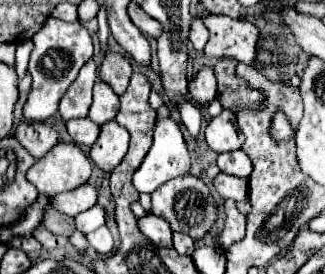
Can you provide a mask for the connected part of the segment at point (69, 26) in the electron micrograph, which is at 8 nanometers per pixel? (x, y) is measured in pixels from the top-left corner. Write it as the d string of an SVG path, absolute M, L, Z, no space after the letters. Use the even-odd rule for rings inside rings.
M49 17L45 25L33 37L33 51L29 57L29 75L33 77L31 91L23 105L23 117L27 121L45 121L55 115L59 99L67 91L67 87L75 81L81 67L75 67L75 59L91 59L93 55L93 41L89 31L79 21L61 21ZM77 53L77 55L75 55ZM89 55L89 57L87 57Z

